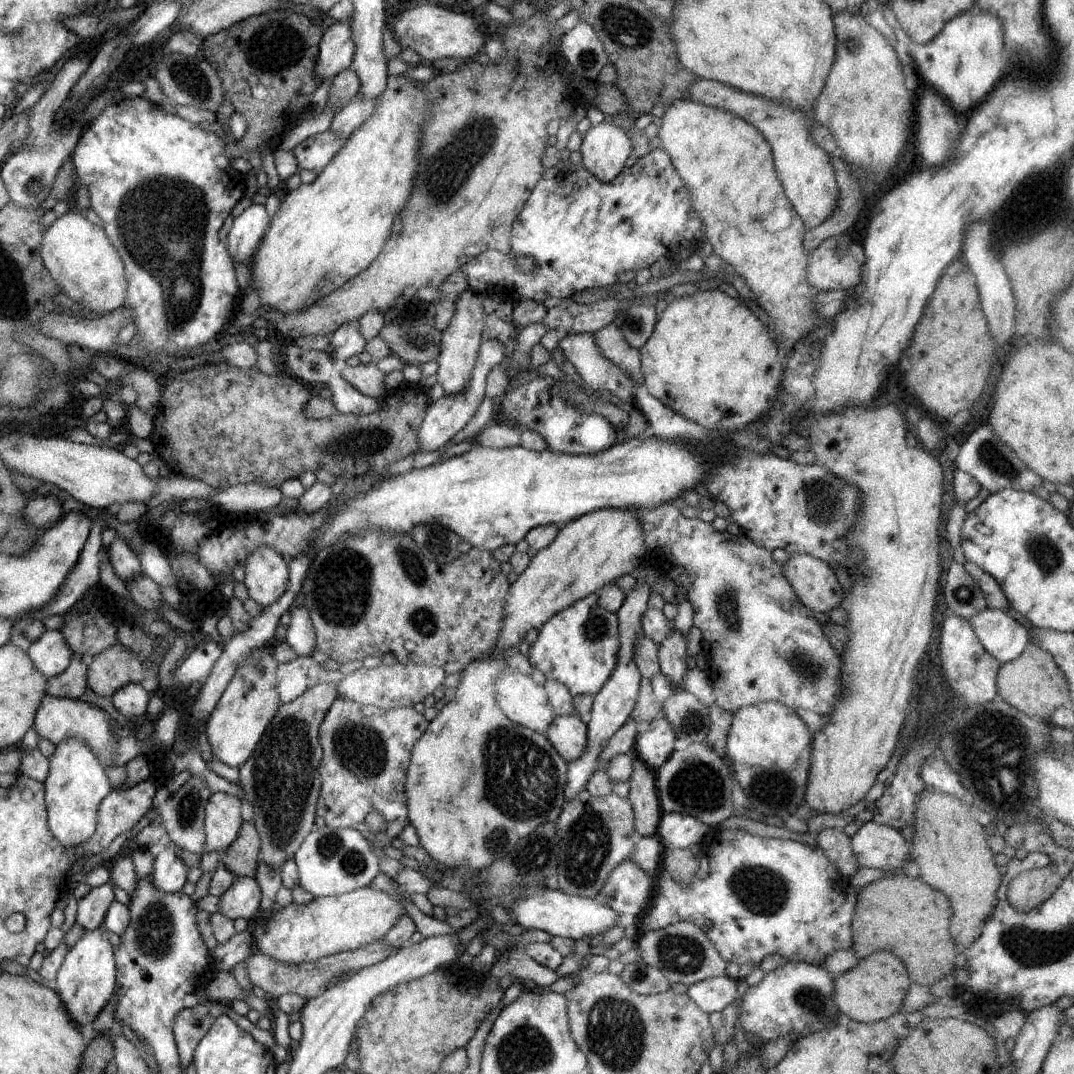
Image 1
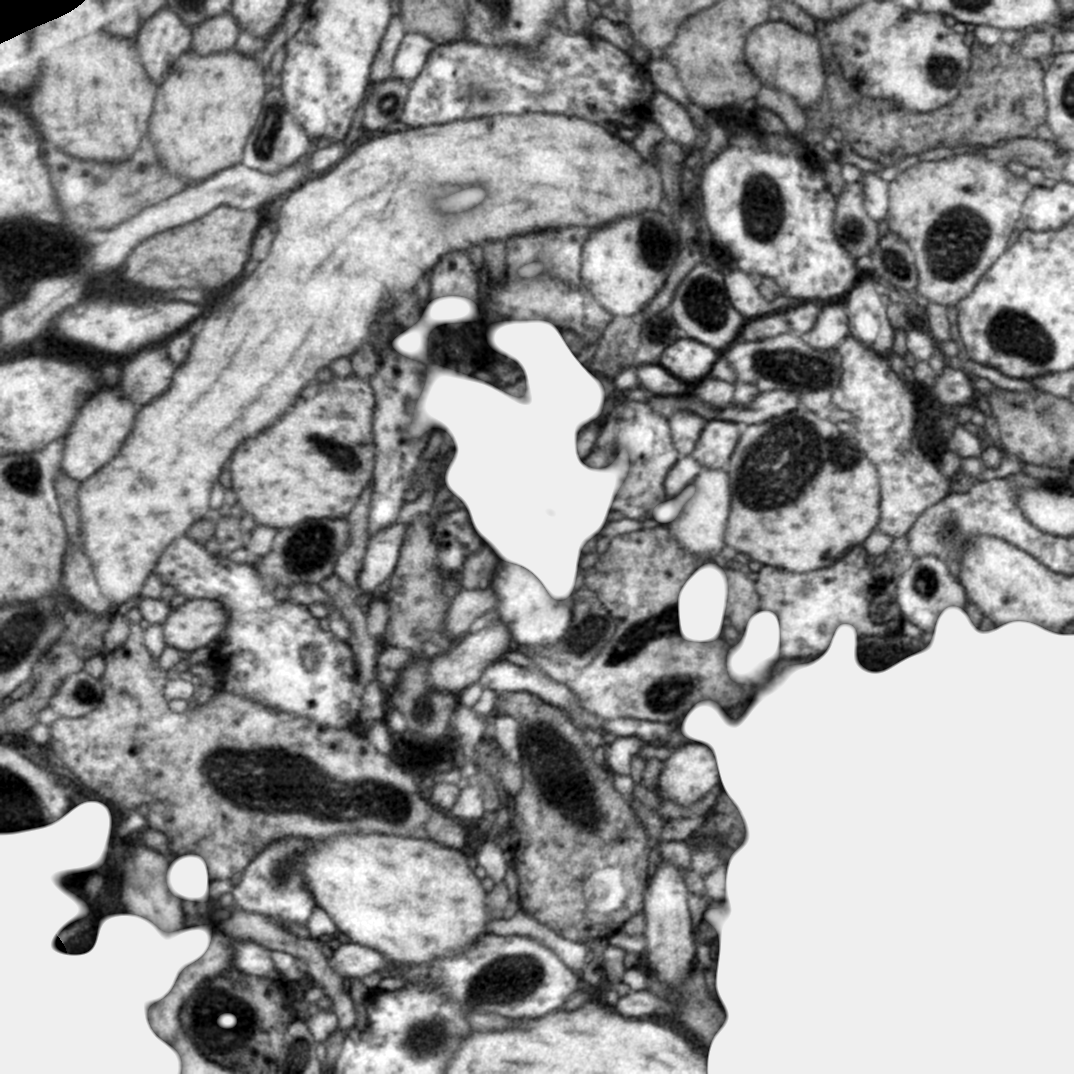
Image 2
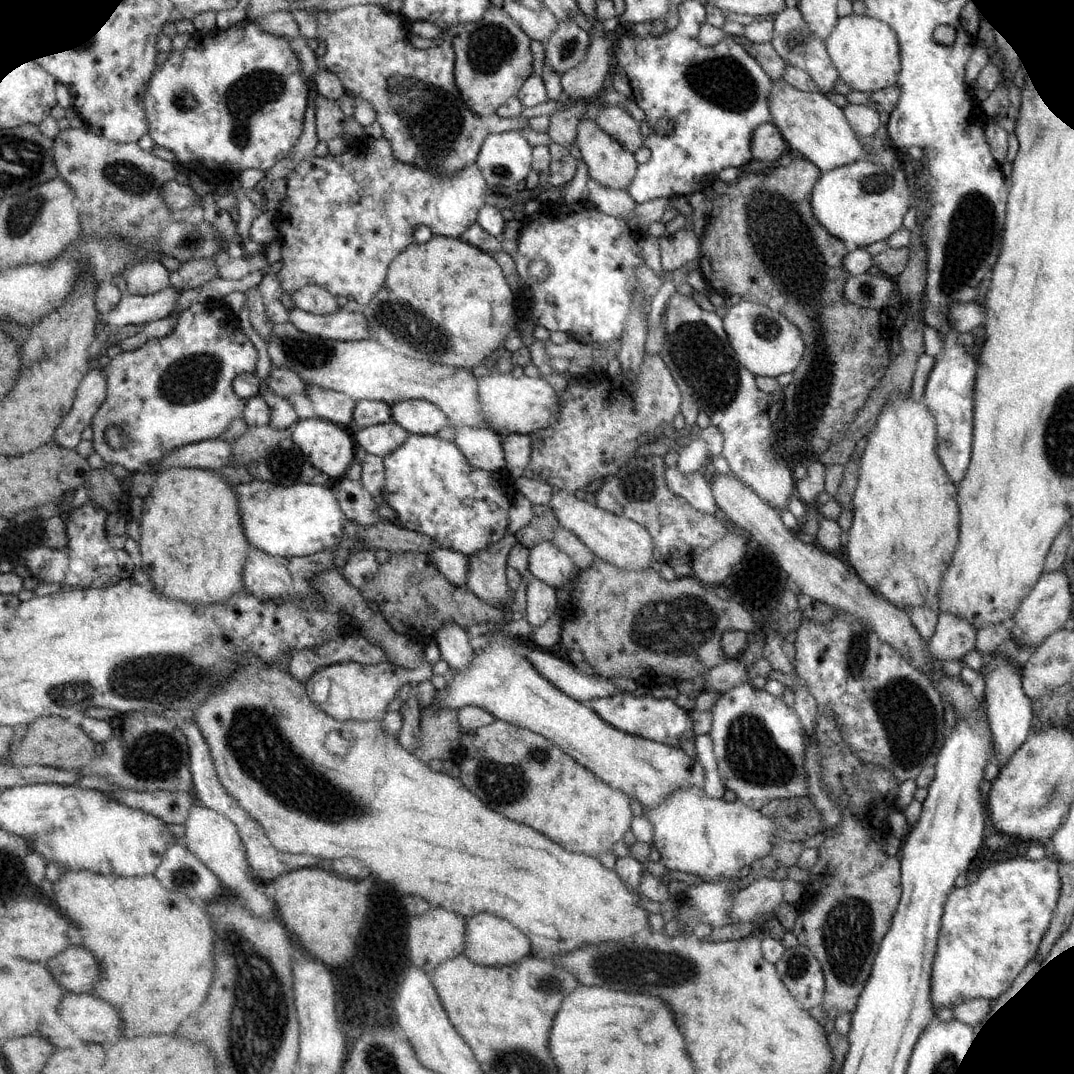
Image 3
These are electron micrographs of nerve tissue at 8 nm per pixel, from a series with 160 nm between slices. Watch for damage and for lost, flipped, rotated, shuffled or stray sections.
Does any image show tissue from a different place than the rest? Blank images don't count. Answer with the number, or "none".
none

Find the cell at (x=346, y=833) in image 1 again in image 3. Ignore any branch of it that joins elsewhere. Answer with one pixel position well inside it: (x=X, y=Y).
(x=504, y=158)

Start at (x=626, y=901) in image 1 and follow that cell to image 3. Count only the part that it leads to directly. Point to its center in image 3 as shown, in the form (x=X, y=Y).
(x=341, y=325)

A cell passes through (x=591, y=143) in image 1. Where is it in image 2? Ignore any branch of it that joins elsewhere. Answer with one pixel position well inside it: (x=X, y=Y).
(x=196, y=623)

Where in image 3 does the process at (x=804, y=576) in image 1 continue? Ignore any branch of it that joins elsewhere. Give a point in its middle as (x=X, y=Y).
(x=347, y=691)

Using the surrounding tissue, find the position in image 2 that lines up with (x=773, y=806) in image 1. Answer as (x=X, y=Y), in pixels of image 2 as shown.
(x=679, y=216)

